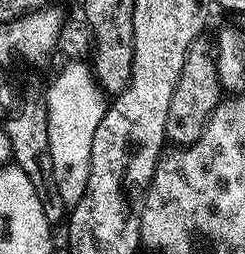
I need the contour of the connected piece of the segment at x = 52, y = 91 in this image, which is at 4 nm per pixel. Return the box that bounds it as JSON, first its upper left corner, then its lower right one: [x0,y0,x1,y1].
[47,61,105,208]

